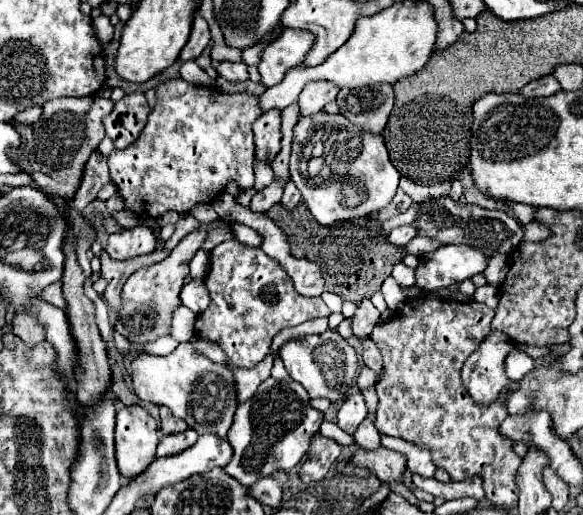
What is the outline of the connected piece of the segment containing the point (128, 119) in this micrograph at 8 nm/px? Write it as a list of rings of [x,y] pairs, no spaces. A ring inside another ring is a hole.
[[[143,92],[127,94],[115,104],[113,112],[103,120],[107,136],[113,140],[115,148],[123,150],[133,144],[133,140],[137,140],[143,126],[147,124],[149,112],[151,108]]]

